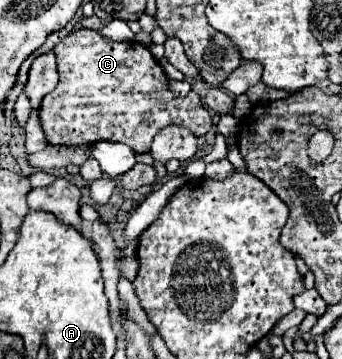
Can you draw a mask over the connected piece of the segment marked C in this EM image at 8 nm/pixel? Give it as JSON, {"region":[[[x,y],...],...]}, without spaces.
{"region":[[[76,30],[60,40],[54,48],[56,68],[60,74],[58,86],[44,96],[40,104],[40,124],[46,134],[48,144],[56,146],[88,146],[100,140],[122,142],[130,146],[136,154],[150,152],[152,138],[166,126],[178,124],[194,132],[194,136],[204,136],[212,128],[212,118],[204,108],[200,96],[190,92],[186,96],[176,96],[168,88],[168,76],[164,74],[158,60],[150,50],[138,42],[114,42],[104,38],[96,30]]]}

